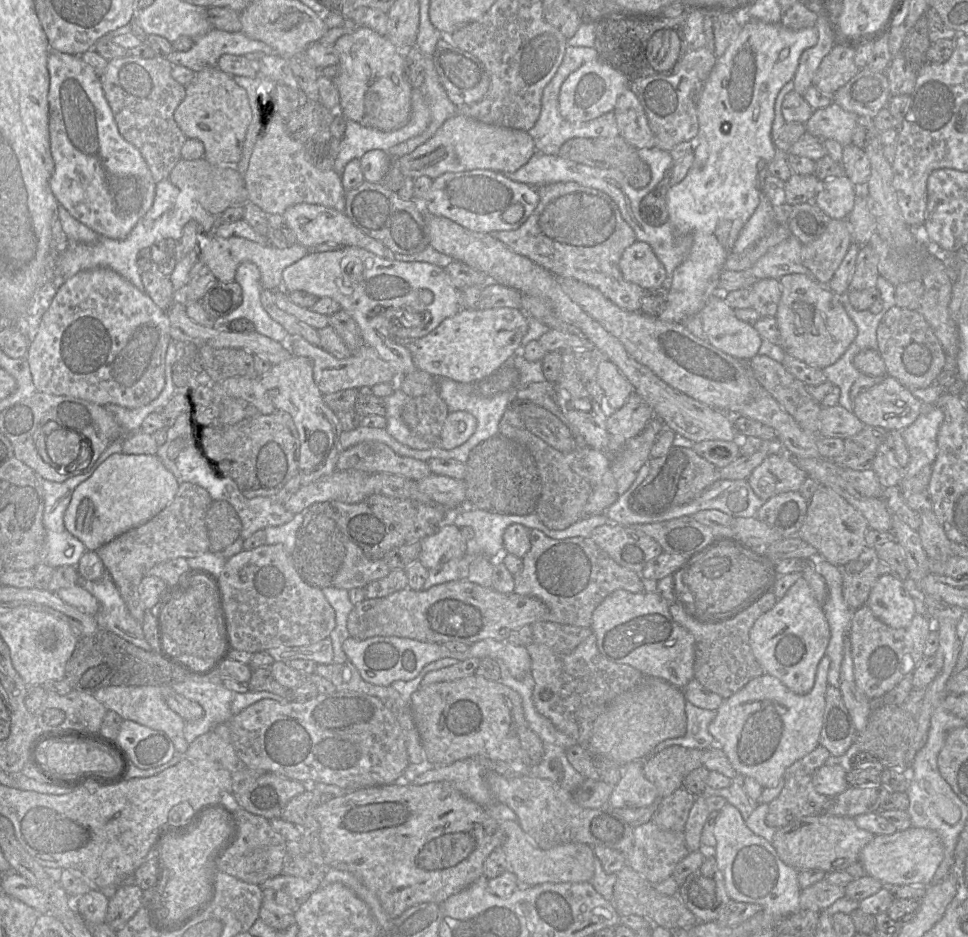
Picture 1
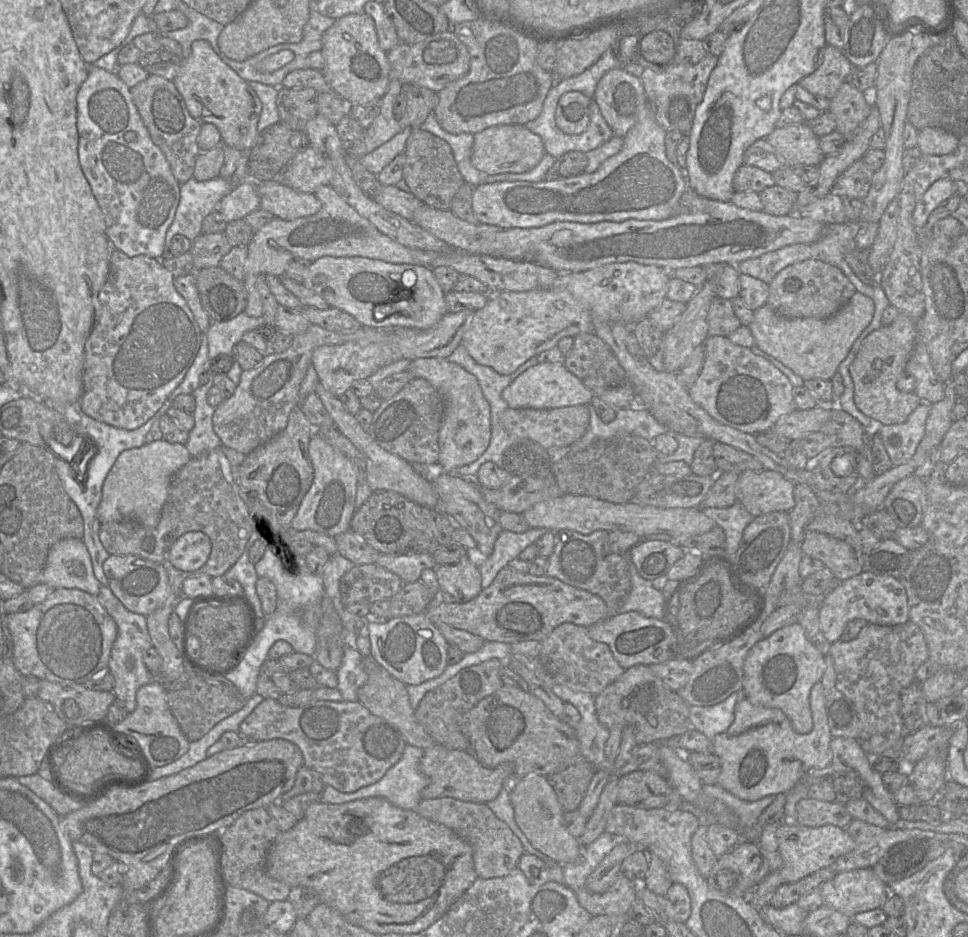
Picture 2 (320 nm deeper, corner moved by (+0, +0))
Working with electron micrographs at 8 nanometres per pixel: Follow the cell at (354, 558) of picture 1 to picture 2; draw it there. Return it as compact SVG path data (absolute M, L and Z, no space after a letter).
M430 553L379 555L376 564L398 575L404 583L419 581L423 570L437 567Z

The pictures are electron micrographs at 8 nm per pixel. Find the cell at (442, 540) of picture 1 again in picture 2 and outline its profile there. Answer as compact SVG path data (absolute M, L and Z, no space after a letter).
M472 553L456 564L437 565L434 570L439 584L438 600L440 601L467 602L482 590L478 558Z

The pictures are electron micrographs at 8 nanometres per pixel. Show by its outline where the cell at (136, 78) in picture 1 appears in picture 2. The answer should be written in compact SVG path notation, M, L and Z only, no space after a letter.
M152 74L130 88L130 93L152 141L164 153L175 179L179 184L187 182L193 177L196 157L200 153L197 138L202 123L190 115L172 80Z

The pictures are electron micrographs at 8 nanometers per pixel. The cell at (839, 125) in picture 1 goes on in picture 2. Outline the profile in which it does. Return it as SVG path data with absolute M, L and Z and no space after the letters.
M807 122L775 128L766 140L775 148L785 166L818 166L825 158L819 137L814 134Z

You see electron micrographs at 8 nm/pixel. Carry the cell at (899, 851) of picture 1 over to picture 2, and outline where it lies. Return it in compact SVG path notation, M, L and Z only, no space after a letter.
M872 868L839 872L819 889L824 905L849 917L881 908L891 895L888 884Z

